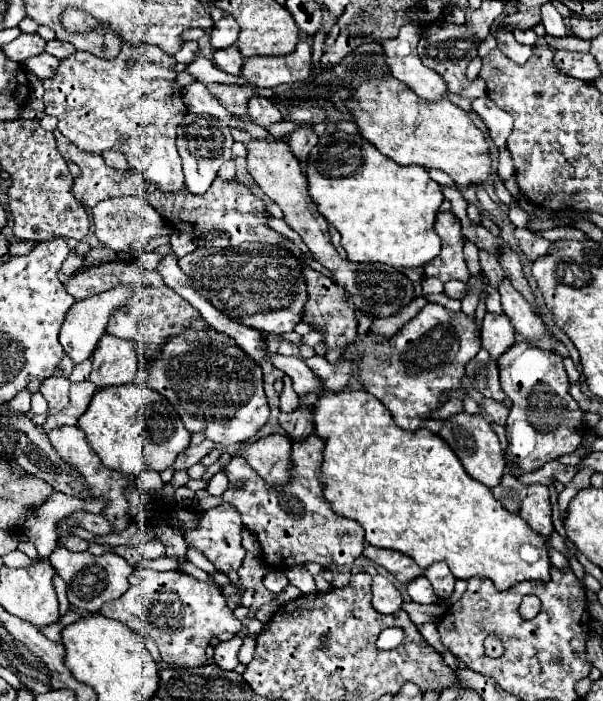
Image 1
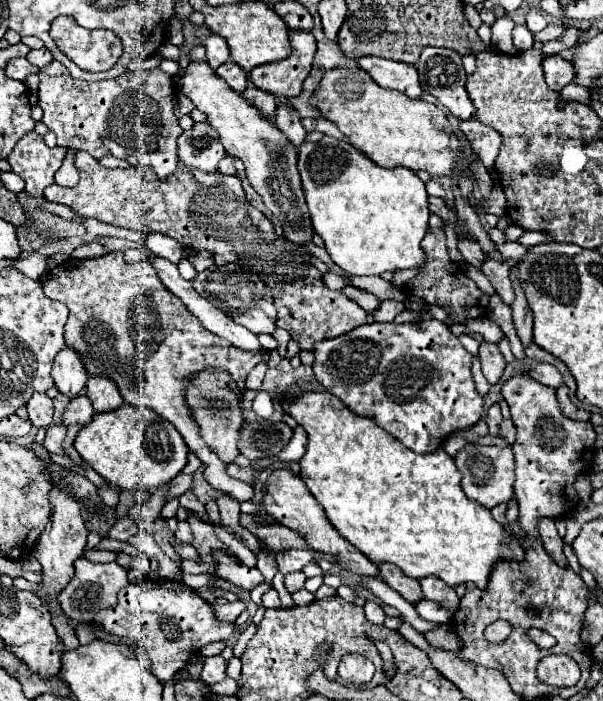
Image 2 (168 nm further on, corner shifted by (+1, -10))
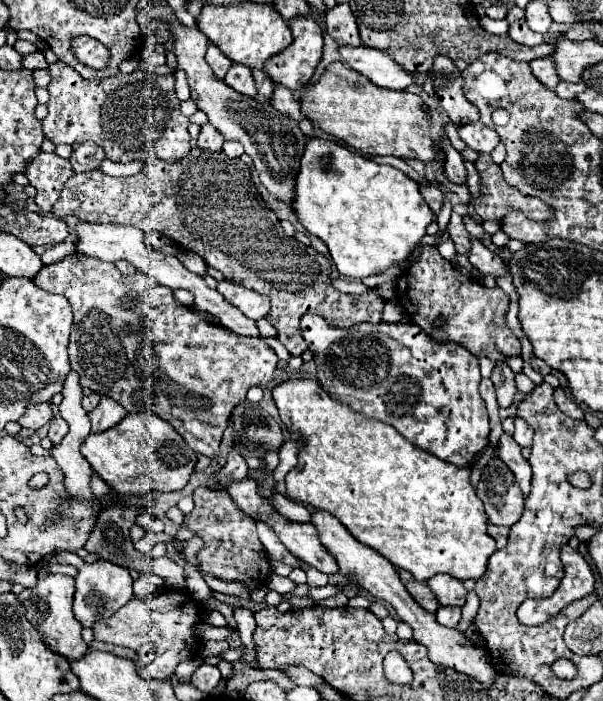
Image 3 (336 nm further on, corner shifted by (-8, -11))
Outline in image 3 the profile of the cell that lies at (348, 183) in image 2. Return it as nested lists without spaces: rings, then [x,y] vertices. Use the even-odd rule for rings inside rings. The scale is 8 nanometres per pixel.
[[[320,137],[312,139],[302,155],[292,209],[296,211],[306,231],[320,237],[328,245],[336,269],[342,275],[358,281],[370,275],[380,275],[392,265],[406,261],[410,251],[426,235],[426,227],[434,221],[434,213],[426,205],[418,183],[410,179],[404,171],[390,165],[376,165],[360,153],[350,151],[348,147]]]

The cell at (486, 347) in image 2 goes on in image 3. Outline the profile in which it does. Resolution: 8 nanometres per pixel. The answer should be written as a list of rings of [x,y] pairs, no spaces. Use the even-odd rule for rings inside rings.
[[[502,361],[496,363],[494,371],[492,371],[492,381],[496,387],[496,397],[498,397],[498,405],[500,407],[510,407],[514,393],[516,393],[516,385],[514,385],[514,371]]]

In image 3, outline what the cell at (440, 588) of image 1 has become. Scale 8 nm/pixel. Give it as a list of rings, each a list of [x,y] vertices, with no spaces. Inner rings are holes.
[[[434,575],[434,579],[428,581],[430,589],[438,597],[440,605],[458,605],[462,607],[466,603],[466,589],[464,585],[454,579],[452,575]]]

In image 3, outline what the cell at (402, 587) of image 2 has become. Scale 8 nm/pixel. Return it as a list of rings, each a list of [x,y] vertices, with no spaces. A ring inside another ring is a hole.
[[[398,571],[402,583],[406,585],[408,593],[414,597],[414,601],[418,605],[422,605],[422,609],[426,609],[428,613],[434,613],[438,609],[438,599],[436,595],[430,591],[430,587],[426,583],[418,583],[408,571]]]

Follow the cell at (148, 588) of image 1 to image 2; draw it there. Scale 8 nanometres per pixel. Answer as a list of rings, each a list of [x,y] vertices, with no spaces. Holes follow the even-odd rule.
[[[153,580],[125,586],[117,596],[117,606],[95,614],[93,624],[145,648],[151,658],[151,672],[161,682],[171,680],[179,670],[183,670],[195,650],[199,652],[199,648],[209,642],[227,640],[235,632],[233,624],[215,620],[211,604],[205,602],[195,590],[177,582]]]

